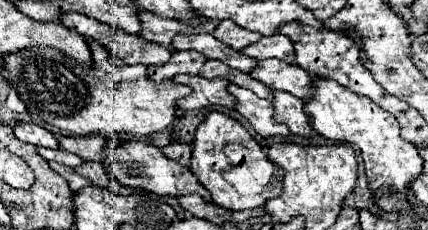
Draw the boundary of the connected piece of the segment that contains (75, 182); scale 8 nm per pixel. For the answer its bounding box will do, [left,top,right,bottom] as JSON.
[49,162,89,192]

